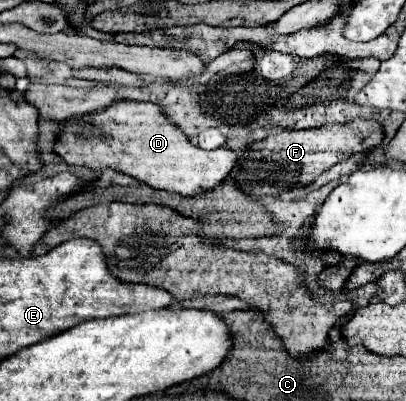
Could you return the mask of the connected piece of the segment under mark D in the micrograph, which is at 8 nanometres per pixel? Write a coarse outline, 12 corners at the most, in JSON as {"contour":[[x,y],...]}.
{"contour":[[118,101],[64,129],[70,165],[202,195],[238,153],[204,151],[154,103]]}

